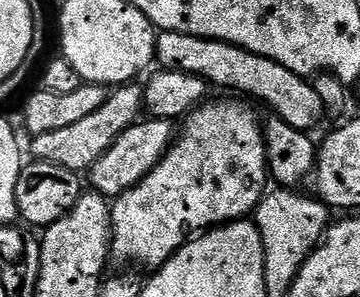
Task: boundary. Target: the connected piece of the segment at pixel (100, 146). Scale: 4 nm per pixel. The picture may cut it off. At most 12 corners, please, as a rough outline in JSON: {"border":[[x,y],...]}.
{"border":[[137,85],[76,125],[32,136],[34,160],[78,173],[143,115]]}

